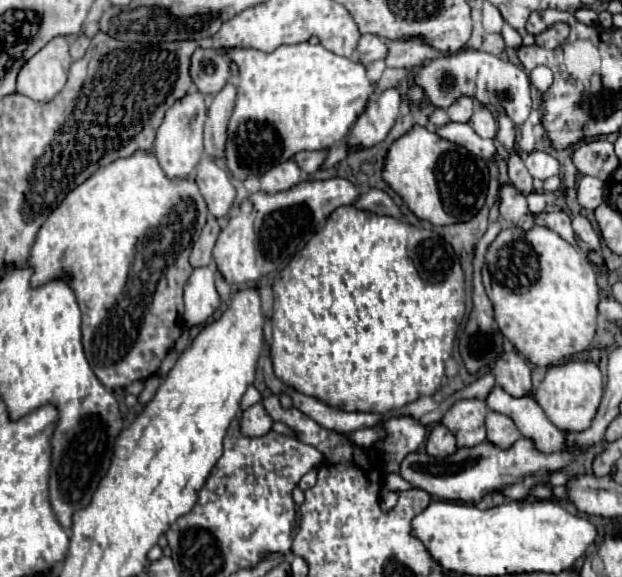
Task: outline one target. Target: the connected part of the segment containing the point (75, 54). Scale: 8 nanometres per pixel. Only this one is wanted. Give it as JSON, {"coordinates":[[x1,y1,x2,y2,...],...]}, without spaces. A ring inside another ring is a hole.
{"coordinates":[[80,34,80,36,72,42,72,46,70,46,70,56,72,56,72,60,80,60,80,58,84,56,88,44,90,44,90,38,86,38,84,34]]}

